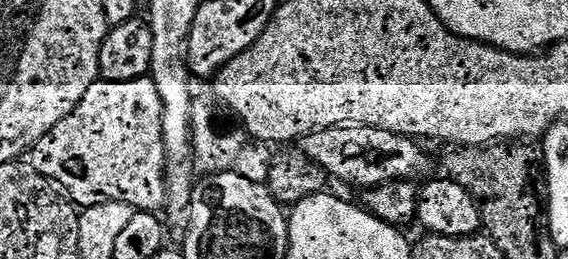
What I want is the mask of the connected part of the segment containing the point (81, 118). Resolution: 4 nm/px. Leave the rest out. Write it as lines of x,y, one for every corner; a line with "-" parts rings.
144,76
125,83
99,80
91,84
77,107
28,150
27,161
35,172
60,187
78,208
122,202
134,211
160,211
166,205
163,104
153,79

